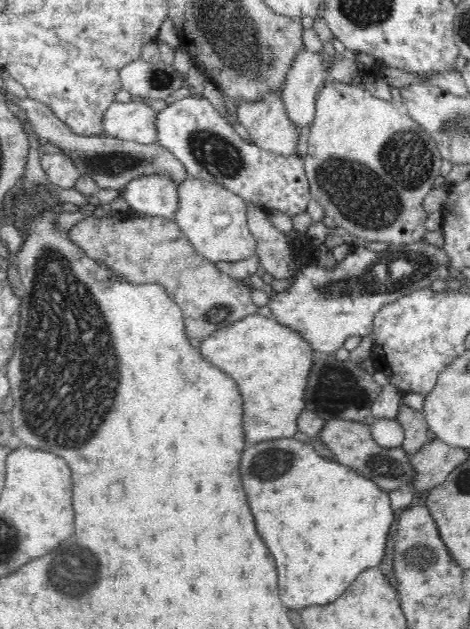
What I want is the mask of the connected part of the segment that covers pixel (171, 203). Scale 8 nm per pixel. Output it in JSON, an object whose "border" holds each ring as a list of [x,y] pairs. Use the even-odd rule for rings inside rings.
{"border":[[[145,175],[123,187],[123,199],[146,216],[172,219],[178,207],[176,181],[168,175]]]}

